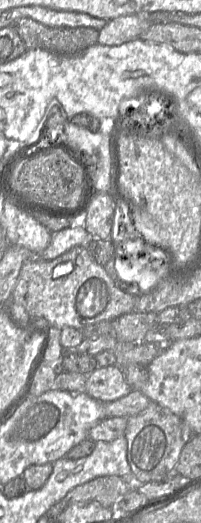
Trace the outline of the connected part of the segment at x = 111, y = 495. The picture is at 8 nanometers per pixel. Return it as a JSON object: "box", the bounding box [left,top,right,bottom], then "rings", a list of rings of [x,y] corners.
{"box":[60,472,144,506],"rings":[[[131,472],[124,476],[99,476],[71,489],[60,501],[66,505],[97,501],[103,506],[116,506],[116,502],[131,490],[138,490],[144,483]]]}

